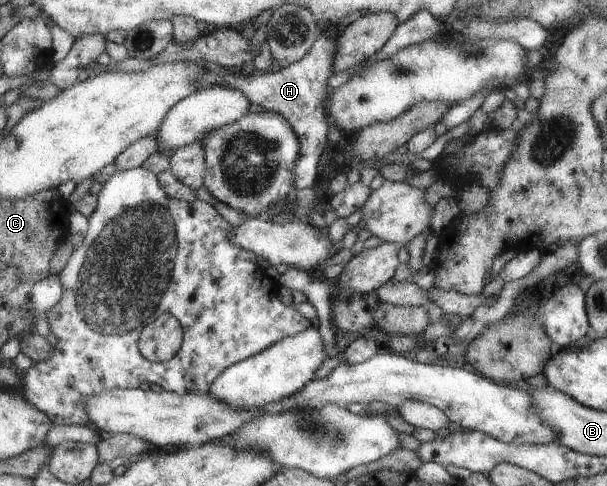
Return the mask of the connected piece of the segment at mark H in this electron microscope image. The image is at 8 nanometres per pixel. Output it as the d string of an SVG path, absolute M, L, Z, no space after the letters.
M328 21L328 25L318 33L312 47L298 60L276 70L275 72L261 72L255 75L241 73L211 73L205 70L202 73L201 83L197 90L210 85L226 85L237 89L250 101L261 105L264 110L270 110L286 118L293 127L294 133L300 138L300 155L294 164L294 189L312 187L316 179L318 157L326 143L326 117L324 117L324 95L326 95L326 79L330 77L330 63L334 63L334 56L338 49L338 33L342 33L342 26L337 21Z

